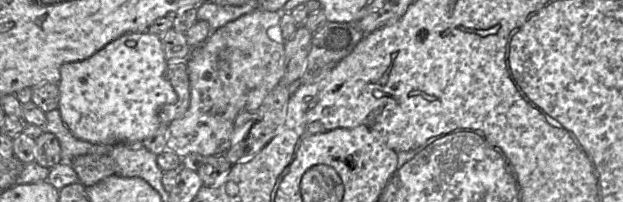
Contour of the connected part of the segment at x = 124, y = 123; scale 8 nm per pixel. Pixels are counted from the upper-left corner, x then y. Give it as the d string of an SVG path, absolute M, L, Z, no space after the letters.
M148 31L122 35L87 59L61 65L61 119L74 136L93 144L142 143L160 126L161 107L177 101L167 70L159 37Z

